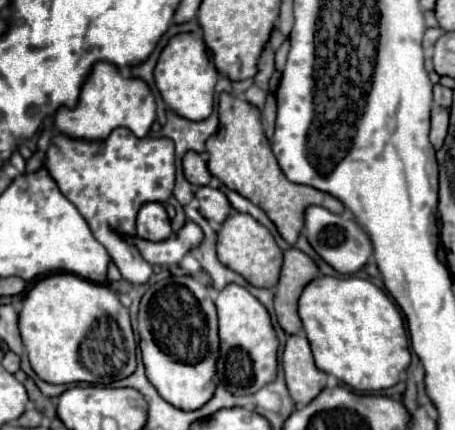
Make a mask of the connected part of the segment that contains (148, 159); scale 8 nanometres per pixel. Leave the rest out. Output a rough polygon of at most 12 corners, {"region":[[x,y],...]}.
{"region":[[54,137],[44,165],[122,279],[152,265],[120,239],[174,187],[168,139]]}

